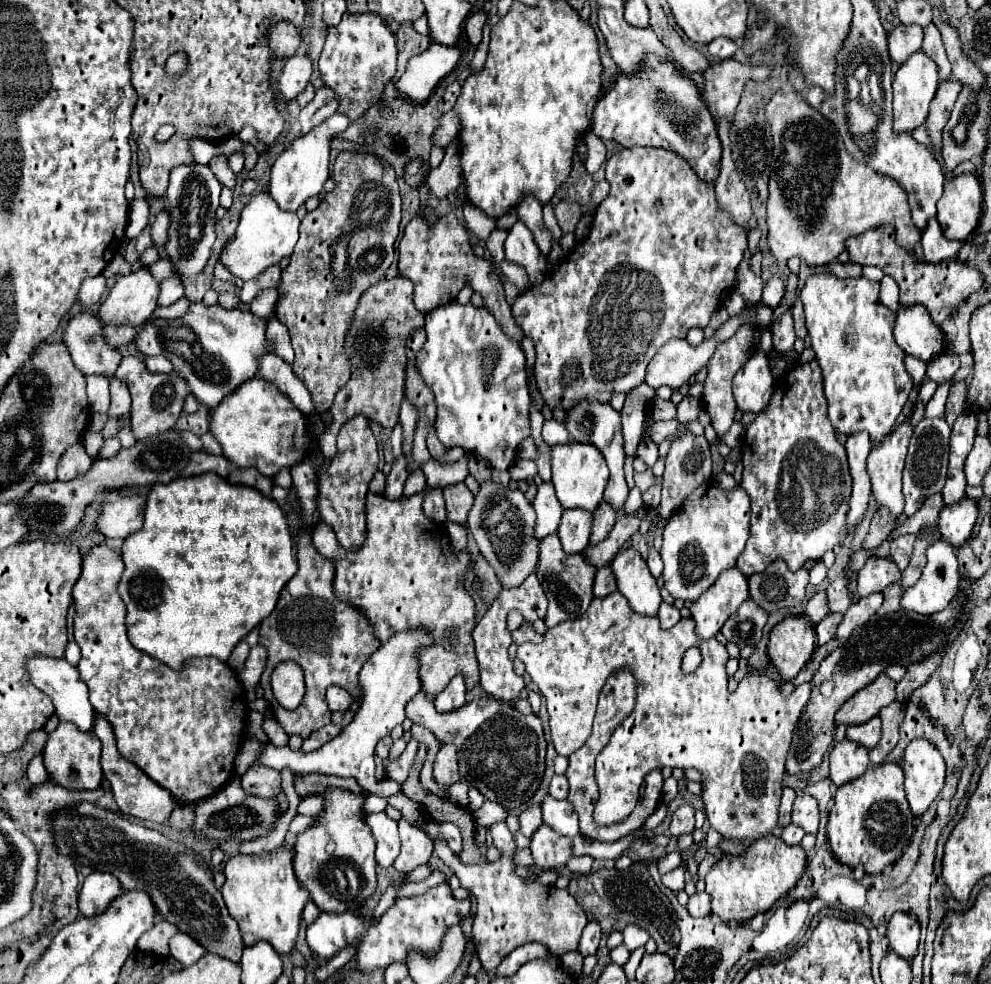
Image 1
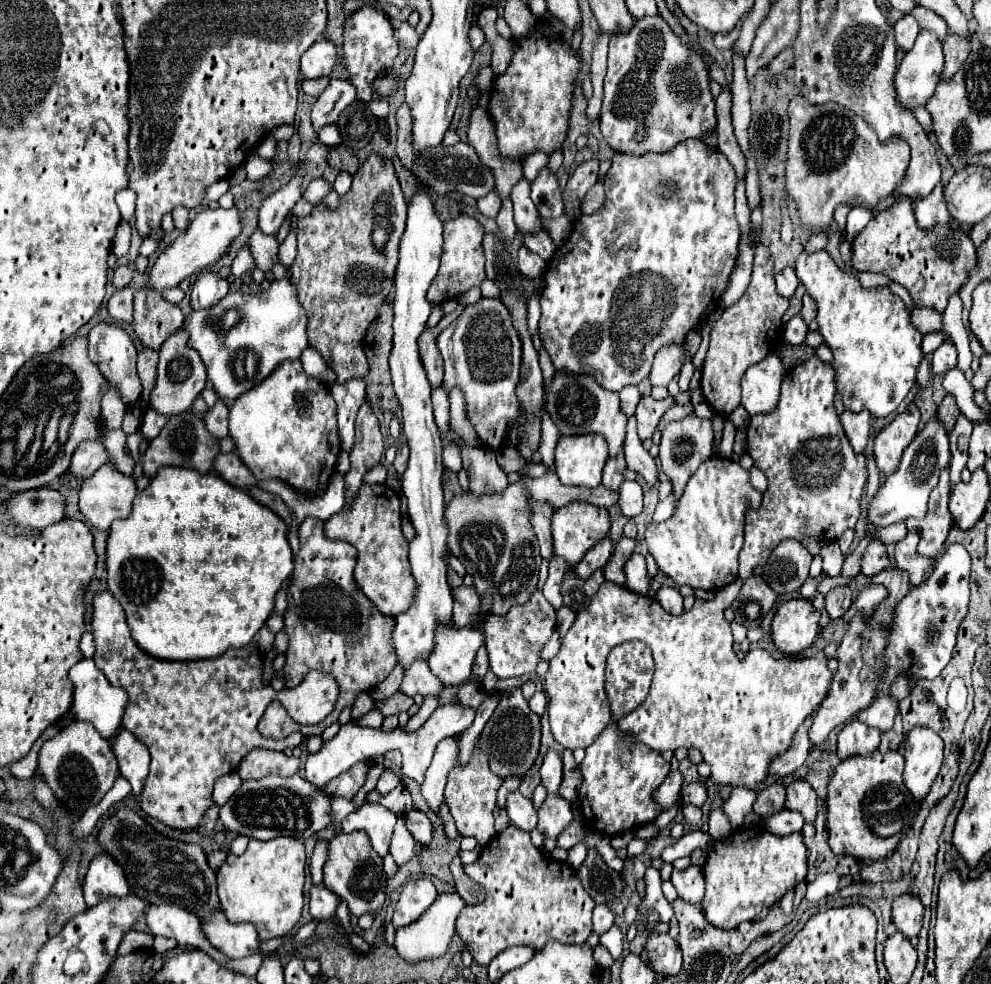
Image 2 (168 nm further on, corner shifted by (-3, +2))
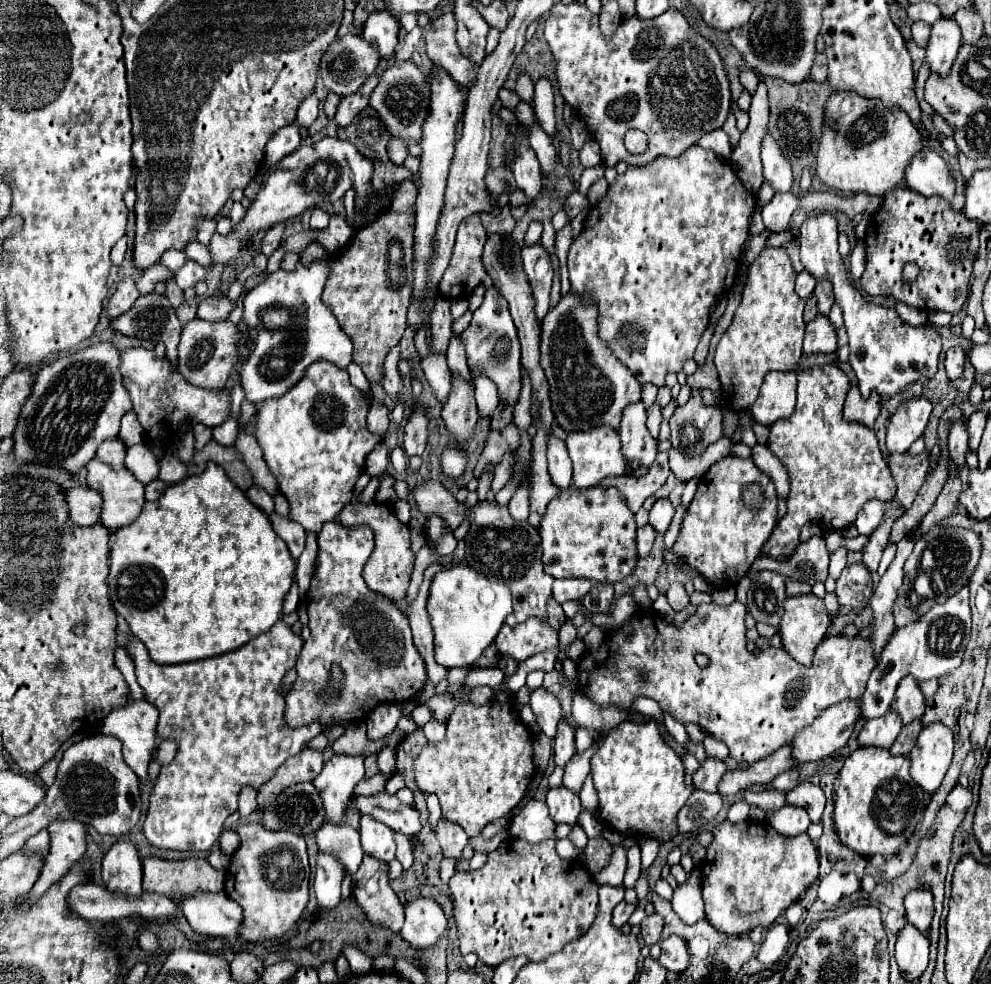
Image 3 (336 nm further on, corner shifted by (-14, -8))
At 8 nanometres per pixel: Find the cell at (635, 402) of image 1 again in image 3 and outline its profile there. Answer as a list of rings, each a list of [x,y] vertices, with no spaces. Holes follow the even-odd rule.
[[[657,499],[653,509],[649,511],[649,523],[655,527],[655,531],[665,533],[673,521],[675,515],[675,507],[671,505],[669,499]]]

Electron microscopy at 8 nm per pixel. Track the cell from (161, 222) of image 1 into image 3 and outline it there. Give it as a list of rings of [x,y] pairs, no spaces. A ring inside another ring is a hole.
[[[199,219],[199,223],[195,223],[195,241],[207,245],[213,231],[215,231],[215,219]]]

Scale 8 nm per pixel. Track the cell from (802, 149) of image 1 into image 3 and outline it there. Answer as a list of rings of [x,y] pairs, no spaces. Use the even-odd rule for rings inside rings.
[[[833,93],[823,109],[823,135],[817,151],[817,179],[831,191],[887,195],[903,185],[907,163],[921,151],[921,135],[909,115],[887,111],[883,103],[853,93]],[[833,123],[837,131],[833,129]]]

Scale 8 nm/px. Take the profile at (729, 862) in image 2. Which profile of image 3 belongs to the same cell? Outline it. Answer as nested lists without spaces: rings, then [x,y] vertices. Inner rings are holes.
[[[723,821],[713,829],[713,835],[715,839],[709,845],[705,863],[701,867],[703,899],[705,899],[707,921],[725,935],[745,935],[759,925],[769,927],[791,903],[795,903],[807,891],[811,883],[815,883],[819,875],[817,847],[807,833],[787,839],[779,835],[769,823],[745,821],[733,825],[729,821]]]

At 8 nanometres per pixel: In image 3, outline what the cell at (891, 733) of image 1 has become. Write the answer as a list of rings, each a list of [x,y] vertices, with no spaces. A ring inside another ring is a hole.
[[[915,719],[913,723],[909,723],[909,725],[905,725],[903,729],[901,729],[901,733],[899,733],[899,737],[895,739],[895,743],[893,743],[893,747],[891,747],[891,755],[909,755],[909,751],[911,751],[911,747],[915,745],[915,739],[919,737],[919,731],[923,729],[923,725],[921,725],[921,719]]]

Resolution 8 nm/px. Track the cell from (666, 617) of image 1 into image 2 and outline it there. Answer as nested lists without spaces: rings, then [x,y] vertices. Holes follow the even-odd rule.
[[[660,587],[656,593],[656,599],[666,611],[670,611],[674,615],[678,615],[682,611],[682,595],[674,587]]]

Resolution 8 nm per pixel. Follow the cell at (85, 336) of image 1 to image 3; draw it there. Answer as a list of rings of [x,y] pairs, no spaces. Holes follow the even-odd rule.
[[[135,347],[121,349],[119,357],[121,357],[119,371],[123,375],[123,387],[127,389],[131,397],[133,411],[137,413],[147,437],[163,439],[171,443],[179,431],[179,425],[185,421],[197,419],[205,423],[207,427],[215,427],[229,417],[229,393],[227,391],[209,393],[209,391],[189,385],[179,375],[179,371],[171,373],[171,365],[167,357],[157,359],[153,351],[135,349]]]

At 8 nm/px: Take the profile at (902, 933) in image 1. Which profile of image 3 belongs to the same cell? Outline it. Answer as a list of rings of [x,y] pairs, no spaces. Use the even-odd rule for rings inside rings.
[[[915,889],[905,897],[905,911],[907,911],[907,921],[919,931],[927,933],[931,927],[933,919],[933,895],[925,889]]]

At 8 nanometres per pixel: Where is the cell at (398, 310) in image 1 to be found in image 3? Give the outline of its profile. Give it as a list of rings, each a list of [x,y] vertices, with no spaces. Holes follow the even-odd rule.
[[[393,347],[389,351],[389,355],[385,357],[385,381],[383,381],[383,389],[387,395],[401,395],[403,393],[403,379],[401,379],[401,373],[397,369],[397,363],[401,361],[401,347]]]

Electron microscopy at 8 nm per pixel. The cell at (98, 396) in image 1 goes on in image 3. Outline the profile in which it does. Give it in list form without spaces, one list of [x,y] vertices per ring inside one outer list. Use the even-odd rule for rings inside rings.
[[[129,411],[123,419],[121,419],[121,431],[119,431],[119,439],[129,447],[135,443],[143,443],[145,441],[145,431],[137,419],[137,415],[133,411]]]

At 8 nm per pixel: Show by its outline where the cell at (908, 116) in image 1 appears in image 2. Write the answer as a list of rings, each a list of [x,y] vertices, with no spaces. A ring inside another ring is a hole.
[[[922,29],[914,47],[904,55],[904,59],[898,67],[898,73],[896,73],[896,79],[894,79],[898,101],[902,105],[906,105],[908,109],[914,109],[916,105],[924,105],[924,101],[928,101],[928,97],[932,97],[932,93],[936,89],[936,83],[940,81],[942,69],[944,69],[942,41],[936,37],[934,31]]]

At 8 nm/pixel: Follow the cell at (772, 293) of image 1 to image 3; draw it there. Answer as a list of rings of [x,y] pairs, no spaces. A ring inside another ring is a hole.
[[[801,271],[801,273],[797,275],[797,281],[795,281],[795,293],[797,293],[801,299],[807,299],[807,297],[813,293],[815,285],[817,285],[817,281],[813,279],[813,275],[807,273],[807,271]]]

